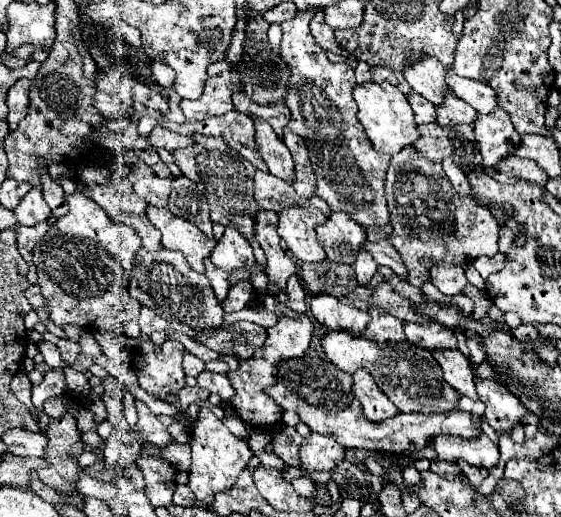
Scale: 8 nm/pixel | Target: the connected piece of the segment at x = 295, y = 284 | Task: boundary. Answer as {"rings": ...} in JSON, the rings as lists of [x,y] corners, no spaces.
{"rings":[[[297,275],[289,277],[289,281],[285,285],[285,293],[289,295],[289,299],[299,299],[299,301],[303,301],[305,295],[307,295],[305,289],[303,289],[303,285],[301,285],[301,279]]]}

